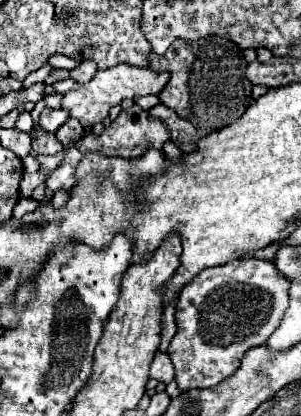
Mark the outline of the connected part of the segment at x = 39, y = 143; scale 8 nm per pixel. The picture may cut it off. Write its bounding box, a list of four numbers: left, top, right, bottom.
[32,128,64,155]

